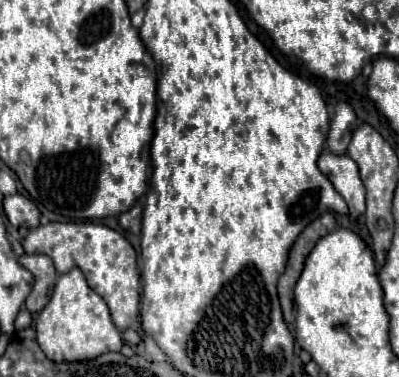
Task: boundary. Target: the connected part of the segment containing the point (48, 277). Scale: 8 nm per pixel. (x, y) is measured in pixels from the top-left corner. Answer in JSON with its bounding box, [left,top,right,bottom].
[19,254,57,312]

